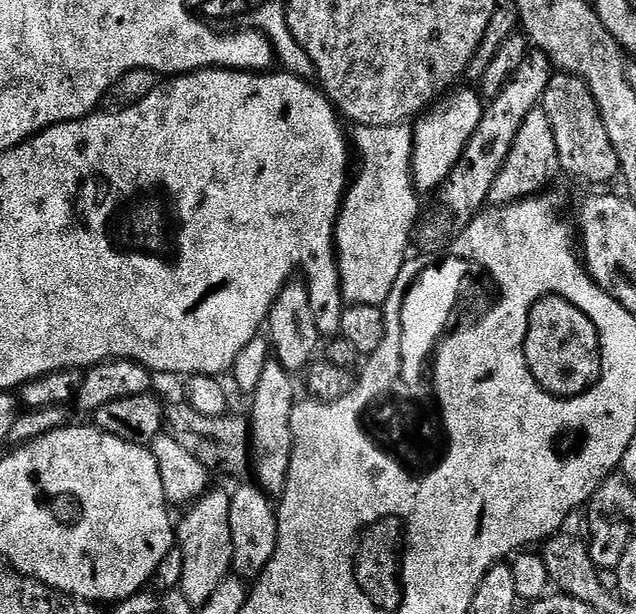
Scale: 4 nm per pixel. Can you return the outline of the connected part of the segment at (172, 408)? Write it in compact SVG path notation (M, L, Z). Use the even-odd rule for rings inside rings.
M191 402L169 403L164 410L164 427L168 436L194 456L212 474L225 472L236 476L250 464L250 424L240 416L225 414L207 416L196 409Z

